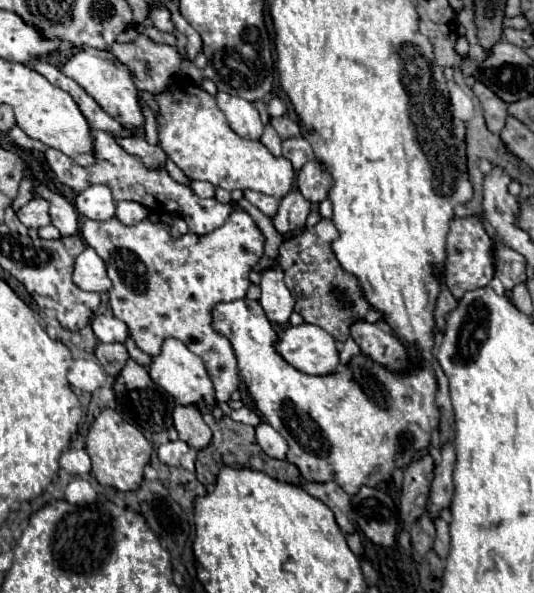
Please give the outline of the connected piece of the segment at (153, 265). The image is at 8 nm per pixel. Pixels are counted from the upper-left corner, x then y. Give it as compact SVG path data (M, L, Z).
M233 202L233 208L225 224L205 236L183 234L179 238L173 238L171 220L175 220L177 214L163 214L159 222L145 220L133 226L125 226L117 218L111 218L107 222L97 222L97 220L81 222L83 240L87 242L87 246L95 248L95 252L105 260L109 278L113 282L113 288L109 290L109 304L113 308L113 314L129 326L135 344L143 352L157 356L163 340L167 338L181 340L193 354L197 354L205 362L211 380L215 384L219 402L229 402L229 396L237 390L241 378L231 342L211 326L211 310L219 302L233 302L245 298L251 286L249 272L263 256L263 244L265 244L265 238L257 228L257 224L253 222L253 218L237 202Z

